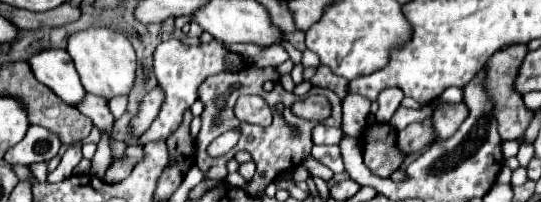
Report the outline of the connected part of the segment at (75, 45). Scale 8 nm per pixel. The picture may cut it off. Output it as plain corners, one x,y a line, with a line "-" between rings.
103,27
83,29
69,37
67,51
75,63
75,69
87,93
105,97
109,101
117,95
129,95
133,91
137,61
135,61
135,49
125,35

